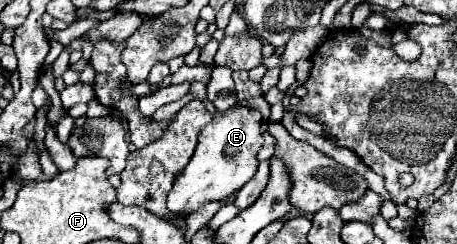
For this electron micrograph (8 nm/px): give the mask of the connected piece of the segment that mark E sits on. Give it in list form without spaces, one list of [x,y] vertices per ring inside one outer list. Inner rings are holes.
[[[233,106],[233,110],[217,112],[217,116],[199,134],[199,144],[191,156],[185,170],[175,178],[175,184],[167,198],[167,208],[177,216],[185,218],[197,208],[209,202],[225,202],[243,184],[247,184],[257,170],[257,152],[263,144],[261,138],[261,114],[243,106]]]

